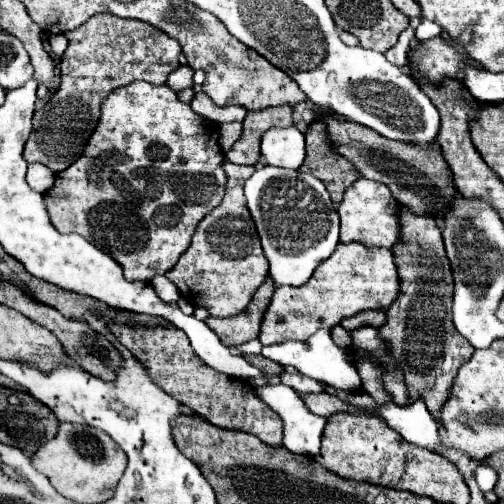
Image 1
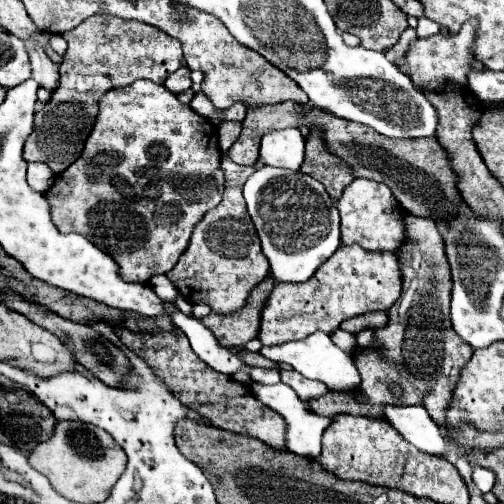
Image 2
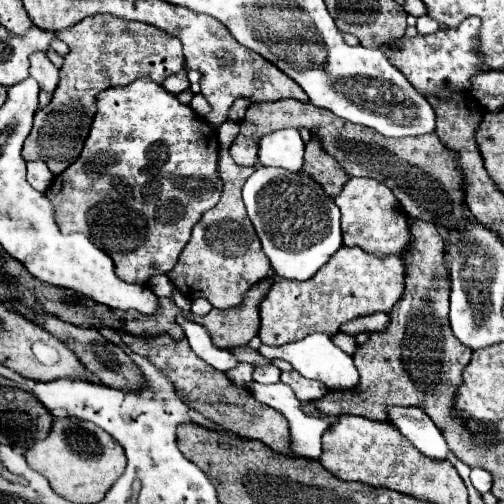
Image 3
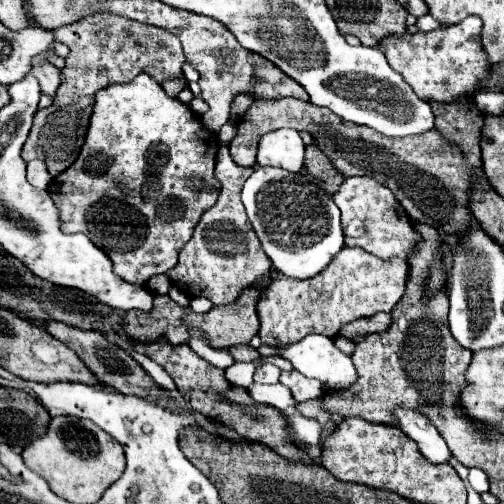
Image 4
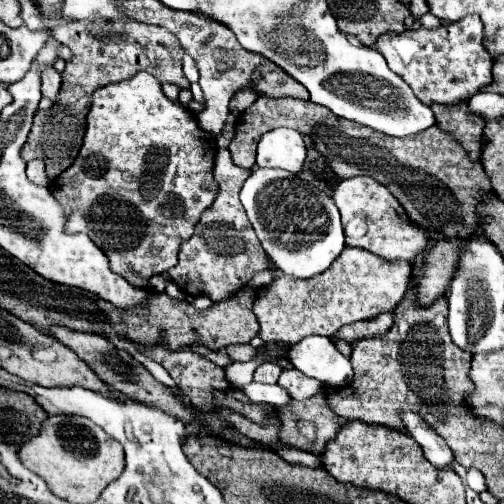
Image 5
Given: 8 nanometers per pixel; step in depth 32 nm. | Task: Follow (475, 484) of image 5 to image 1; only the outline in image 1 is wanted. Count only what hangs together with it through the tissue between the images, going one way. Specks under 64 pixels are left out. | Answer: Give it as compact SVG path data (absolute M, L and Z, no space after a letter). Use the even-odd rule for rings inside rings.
M486 464L478 466L478 470L476 470L476 482L478 482L478 486L480 486L480 490L484 494L494 488L496 478L498 478L498 474L496 474L496 470L492 470L492 466L486 466Z

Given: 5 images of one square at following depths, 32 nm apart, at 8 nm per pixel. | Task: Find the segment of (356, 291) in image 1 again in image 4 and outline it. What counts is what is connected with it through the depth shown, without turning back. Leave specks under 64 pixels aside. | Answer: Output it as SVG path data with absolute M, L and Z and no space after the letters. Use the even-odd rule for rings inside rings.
M344 246L332 264L312 280L292 280L280 276L262 294L256 310L260 318L262 344L286 346L308 334L324 334L334 338L340 326L374 316L376 312L392 312L402 298L408 278L408 264L400 258L382 260L360 248Z

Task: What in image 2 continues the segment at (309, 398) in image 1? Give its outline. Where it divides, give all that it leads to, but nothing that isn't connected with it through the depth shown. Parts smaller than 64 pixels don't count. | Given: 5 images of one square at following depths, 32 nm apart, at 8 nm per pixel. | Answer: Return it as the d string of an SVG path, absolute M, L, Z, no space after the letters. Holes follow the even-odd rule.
M406 212L404 228L408 240L404 242L404 248L396 252L402 274L402 294L388 310L386 328L376 330L376 342L380 346L360 352L354 360L362 376L362 384L356 394L366 396L368 404L356 402L356 394L352 392L326 392L318 398L308 400L308 408L314 414L364 414L370 418L382 418L382 408L386 404L422 404L438 426L446 424L444 412L458 382L460 368L470 360L474 348L470 344L464 344L464 340L456 336L450 324L452 278L444 252L444 242L436 224L428 218L418 218ZM390 384L402 386L404 396L400 400L396 400L396 394L390 390Z

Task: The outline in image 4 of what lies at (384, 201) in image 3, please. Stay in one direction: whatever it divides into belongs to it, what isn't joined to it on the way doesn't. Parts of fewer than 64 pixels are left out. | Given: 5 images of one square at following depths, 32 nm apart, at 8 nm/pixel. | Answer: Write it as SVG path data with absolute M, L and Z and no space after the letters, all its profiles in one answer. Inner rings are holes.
M370 176L364 178L346 178L340 190L334 194L334 202L342 212L342 230L344 230L344 244L358 246L378 258L408 258L420 236L416 234L408 214L394 198L394 194L380 182Z

